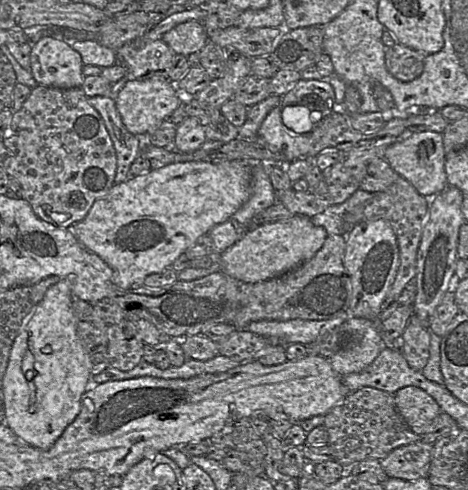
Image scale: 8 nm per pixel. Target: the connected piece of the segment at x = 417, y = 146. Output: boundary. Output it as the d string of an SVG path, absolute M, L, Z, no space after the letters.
M405 130L399 136L399 141L386 147L384 151L384 159L390 164L391 168L428 200L433 200L437 194L443 192L448 186L445 158L443 136L434 131L410 132Z

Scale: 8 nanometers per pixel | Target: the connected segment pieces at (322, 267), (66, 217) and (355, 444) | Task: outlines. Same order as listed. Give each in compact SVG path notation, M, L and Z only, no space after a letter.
M328 235L321 249L299 267L273 279L255 284L243 283L240 291L240 309L232 325L236 329L247 329L251 322L260 320L328 320L345 316L351 300L351 282L344 267L345 240L344 235Z
M37 85L32 90L28 98L23 103L20 110L13 113L10 129L6 137L2 139L6 147L6 156L2 162L9 178L15 178L22 188L22 199L26 200L34 213L43 221L54 224L60 228L71 228L71 226L85 218L95 200L105 196L113 187L116 173L116 152L111 138L106 129L105 123L89 102L88 97L80 88L59 89Z
M368 386L350 392L325 415L323 425L328 432L328 445L333 450L334 460L346 468L369 458L382 460L393 449L420 440L419 435L408 427L397 411L393 394Z

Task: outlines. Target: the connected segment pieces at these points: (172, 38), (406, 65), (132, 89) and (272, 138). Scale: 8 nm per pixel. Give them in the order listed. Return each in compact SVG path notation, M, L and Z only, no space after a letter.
M190 20L178 24L161 38L176 54L198 53L209 41L202 22Z
M395 43L385 49L385 65L395 78L410 82L422 74L425 56L410 47Z
M152 77L145 80L131 79L119 91L115 104L127 130L139 137L153 132L182 102L183 95L175 83L163 77Z
M280 106L268 113L259 128L258 138L268 145L271 152L282 154L286 163L307 158L312 149L311 132L298 134L288 130L283 125Z

